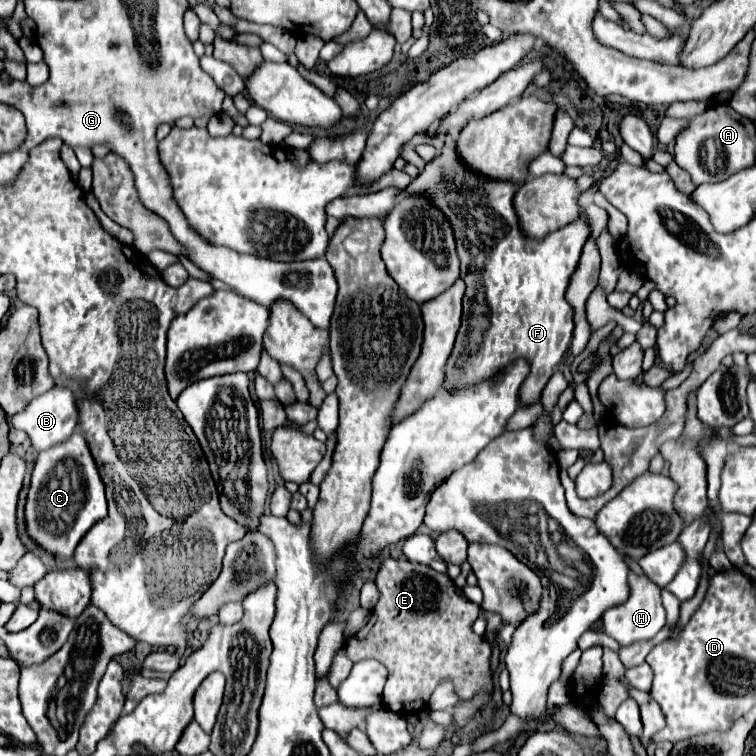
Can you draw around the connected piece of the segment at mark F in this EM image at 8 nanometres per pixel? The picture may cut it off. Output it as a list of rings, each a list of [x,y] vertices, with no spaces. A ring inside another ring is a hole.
[[[450,136],[444,142],[442,152],[426,162],[424,170],[402,190],[404,196],[420,196],[430,200],[450,222],[454,238],[456,238],[456,252],[460,256],[460,278],[466,284],[464,292],[464,314],[462,326],[448,360],[446,380],[452,384],[468,384],[468,380],[484,380],[484,376],[492,376],[498,372],[508,360],[528,356],[532,364],[532,374],[524,380],[524,388],[520,388],[520,400],[524,404],[532,404],[540,398],[540,390],[546,386],[550,376],[554,374],[558,362],[566,354],[572,330],[574,330],[574,308],[566,300],[566,288],[570,278],[578,266],[580,252],[584,242],[590,236],[590,224],[586,216],[566,224],[558,232],[546,234],[542,240],[530,238],[522,232],[518,214],[514,210],[514,196],[520,184],[510,180],[494,180],[488,176],[478,174],[472,170],[458,154],[456,140]]]

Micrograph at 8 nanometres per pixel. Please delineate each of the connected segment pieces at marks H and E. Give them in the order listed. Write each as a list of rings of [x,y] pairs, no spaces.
[[[632,572],[630,584],[632,584],[630,598],[616,608],[608,608],[608,612],[604,612],[604,616],[602,616],[604,632],[608,636],[612,636],[620,646],[630,646],[634,642],[652,640],[662,630],[662,626],[666,624],[666,612],[662,606],[660,588],[656,584],[652,584],[646,576],[636,576],[634,572]]]
[[[386,558],[378,570],[376,584],[380,590],[380,600],[372,610],[368,626],[346,642],[346,654],[352,662],[358,662],[362,658],[374,658],[388,668],[388,682],[382,696],[388,710],[406,718],[418,714],[426,708],[434,688],[446,680],[454,684],[458,700],[468,700],[480,686],[492,684],[488,676],[490,646],[484,638],[472,632],[472,624],[480,616],[480,606],[462,598],[448,574],[440,574],[424,564]]]

